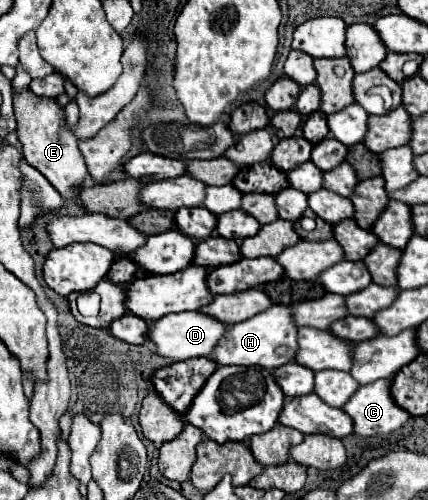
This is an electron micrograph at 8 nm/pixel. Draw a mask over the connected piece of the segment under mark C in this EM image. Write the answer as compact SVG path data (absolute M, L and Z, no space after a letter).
M389 378L361 386L343 406L343 410L353 418L355 434L359 436L389 434L409 420L409 412L397 406L391 396Z

